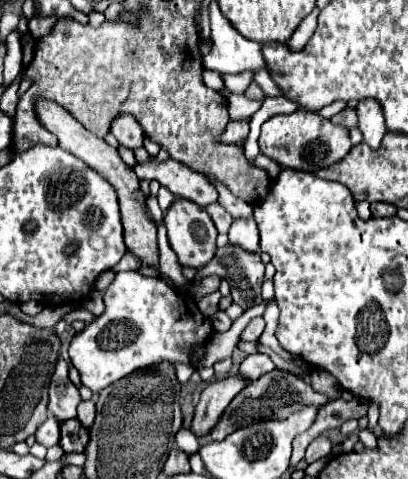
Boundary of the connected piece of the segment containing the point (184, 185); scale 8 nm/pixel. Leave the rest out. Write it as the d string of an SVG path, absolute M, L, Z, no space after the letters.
M150 157L150 161L146 163L136 163L134 171L138 179L150 179L150 181L156 179L176 197L188 199L200 207L216 203L218 199L216 187L202 173L192 171L190 167L186 167L176 159L158 161L156 157Z

